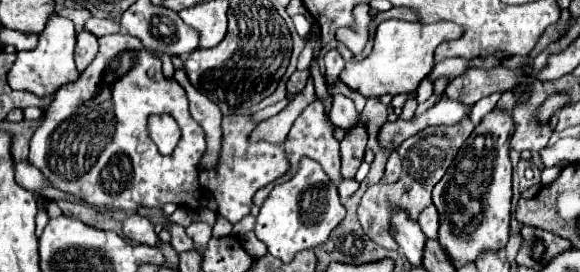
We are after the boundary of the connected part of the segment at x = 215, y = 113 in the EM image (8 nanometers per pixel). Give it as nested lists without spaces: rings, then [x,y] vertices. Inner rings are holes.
[[[184,69],[182,71],[176,71],[174,78],[186,91],[188,101],[190,101],[190,115],[200,123],[200,127],[204,129],[206,137],[208,137],[208,157],[204,159],[204,165],[212,165],[216,155],[218,155],[218,149],[220,149],[220,119],[222,119],[222,113],[218,109],[216,103],[212,103],[206,95],[198,93],[189,79],[187,79]]]

